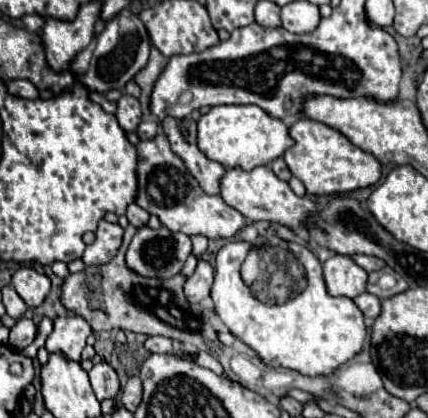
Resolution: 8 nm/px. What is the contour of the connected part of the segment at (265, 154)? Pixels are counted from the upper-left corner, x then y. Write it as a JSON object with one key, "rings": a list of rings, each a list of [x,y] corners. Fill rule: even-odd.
{"rings":[[[219,105],[199,119],[199,149],[223,167],[243,167],[245,171],[267,165],[281,157],[295,141],[281,119],[271,117],[257,105]]]}

